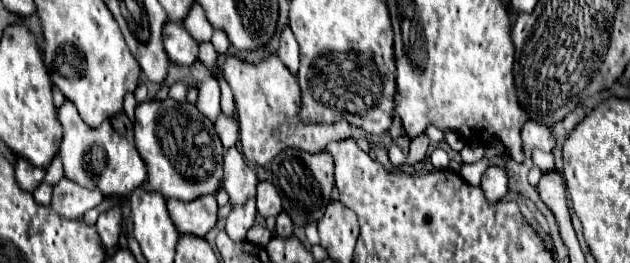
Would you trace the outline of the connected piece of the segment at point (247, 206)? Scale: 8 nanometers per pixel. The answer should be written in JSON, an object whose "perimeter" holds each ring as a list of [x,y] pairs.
{"perimeter":[[[249,198],[241,208],[231,208],[227,220],[225,220],[225,232],[229,234],[231,240],[241,242],[245,240],[247,230],[253,226],[255,222],[255,198]]]}

